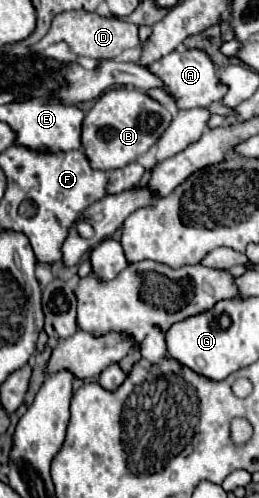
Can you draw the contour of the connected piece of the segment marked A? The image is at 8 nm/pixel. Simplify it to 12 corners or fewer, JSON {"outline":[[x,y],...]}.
{"outline":[[202,49],[172,51],[148,67],[178,109],[228,91]]}

